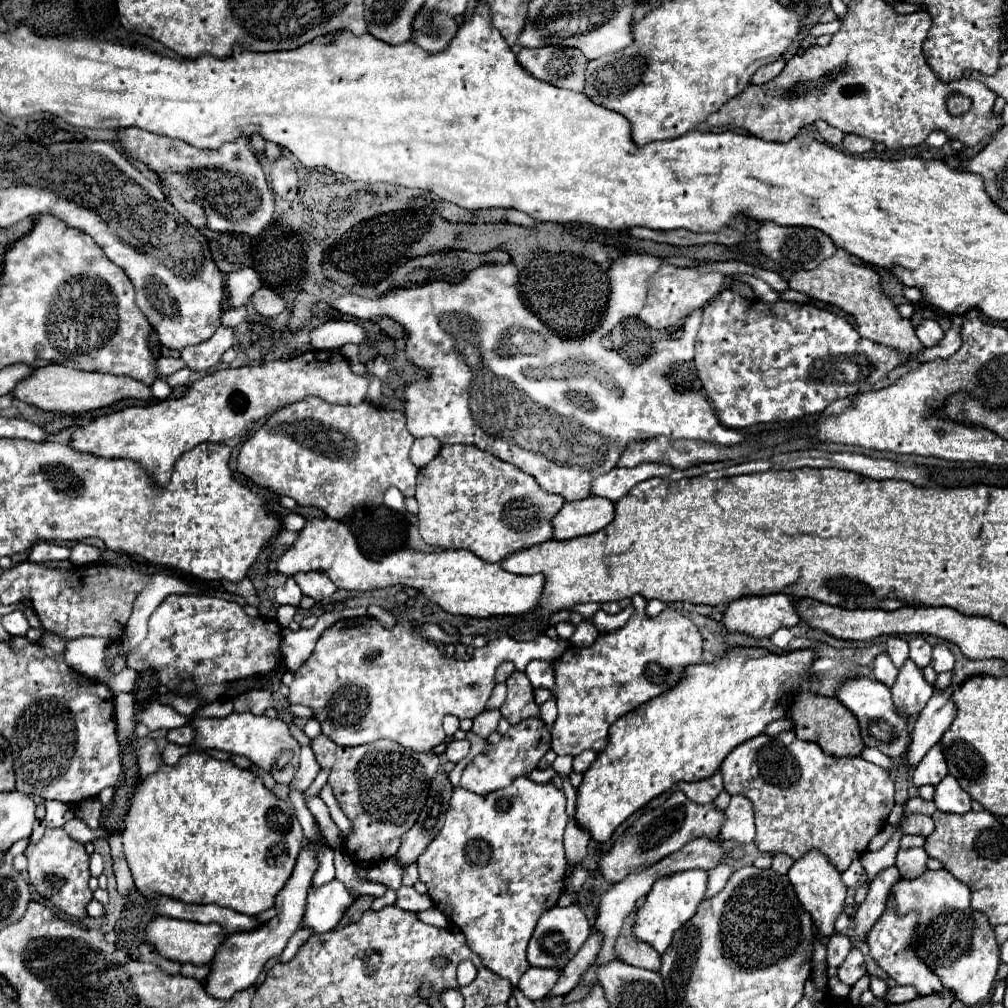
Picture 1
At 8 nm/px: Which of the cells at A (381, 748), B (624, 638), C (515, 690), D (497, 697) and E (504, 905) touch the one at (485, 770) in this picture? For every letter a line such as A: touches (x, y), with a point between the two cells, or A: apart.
A: apart
B: touches (551, 739)
C: touches (525, 719)
D: apart
E: touches (495, 789)

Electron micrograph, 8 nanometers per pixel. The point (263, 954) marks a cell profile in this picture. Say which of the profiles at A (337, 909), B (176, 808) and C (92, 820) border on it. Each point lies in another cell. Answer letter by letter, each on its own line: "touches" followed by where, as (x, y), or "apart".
A: touches (305, 905)
B: touches (290, 874)
C: apart

